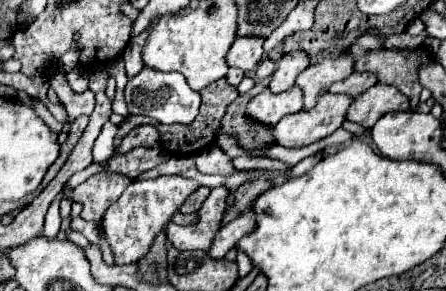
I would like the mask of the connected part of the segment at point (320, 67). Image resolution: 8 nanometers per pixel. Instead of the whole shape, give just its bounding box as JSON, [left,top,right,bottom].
[296,56,354,110]

